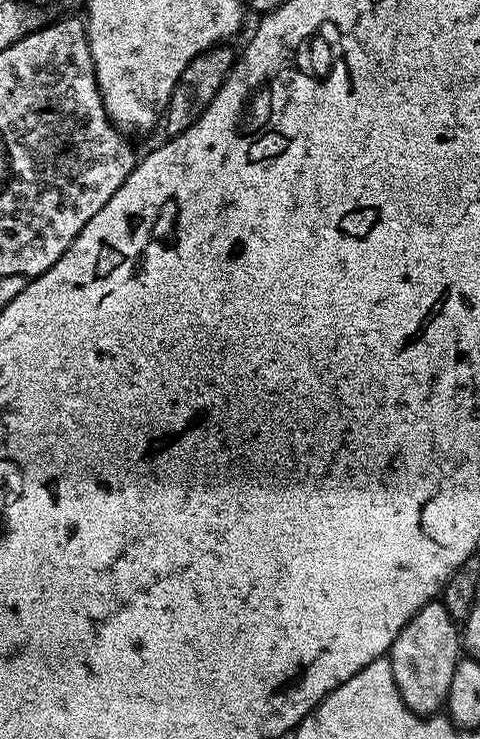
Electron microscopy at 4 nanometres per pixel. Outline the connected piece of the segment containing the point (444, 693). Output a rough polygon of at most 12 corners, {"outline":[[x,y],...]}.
{"outline":[[441,602],[422,606],[393,642],[402,702],[445,707],[462,632]]}

